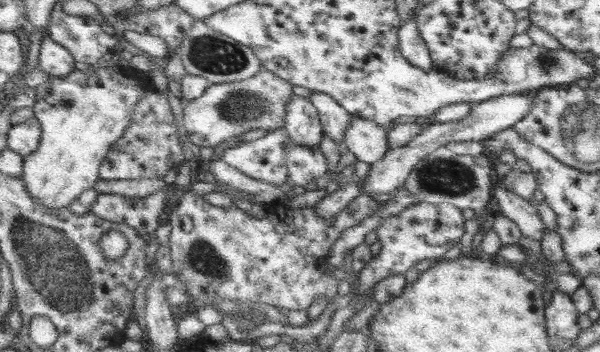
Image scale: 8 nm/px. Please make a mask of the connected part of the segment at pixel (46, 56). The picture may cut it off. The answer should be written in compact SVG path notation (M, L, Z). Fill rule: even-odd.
M50 35L42 38L39 52L39 69L48 76L68 76L76 66L71 52L59 42L52 40Z

